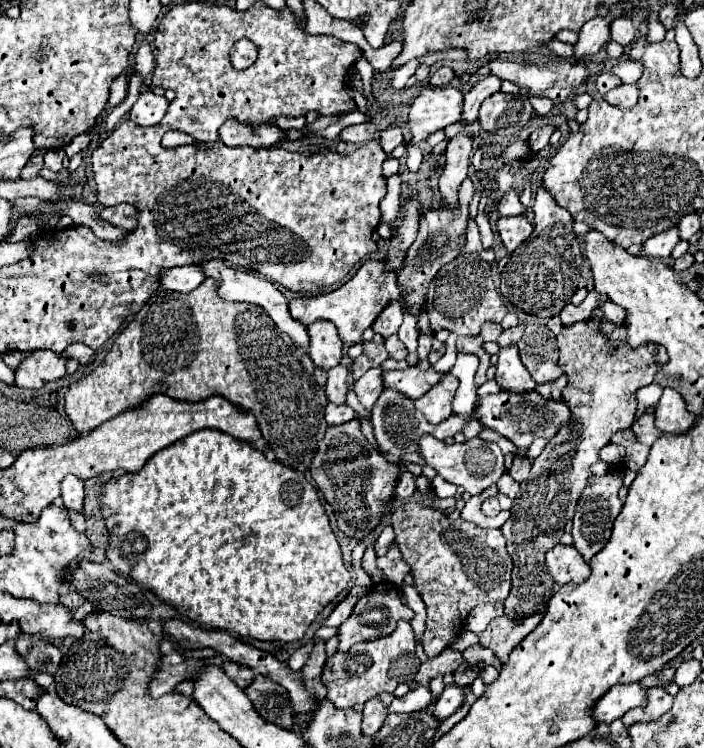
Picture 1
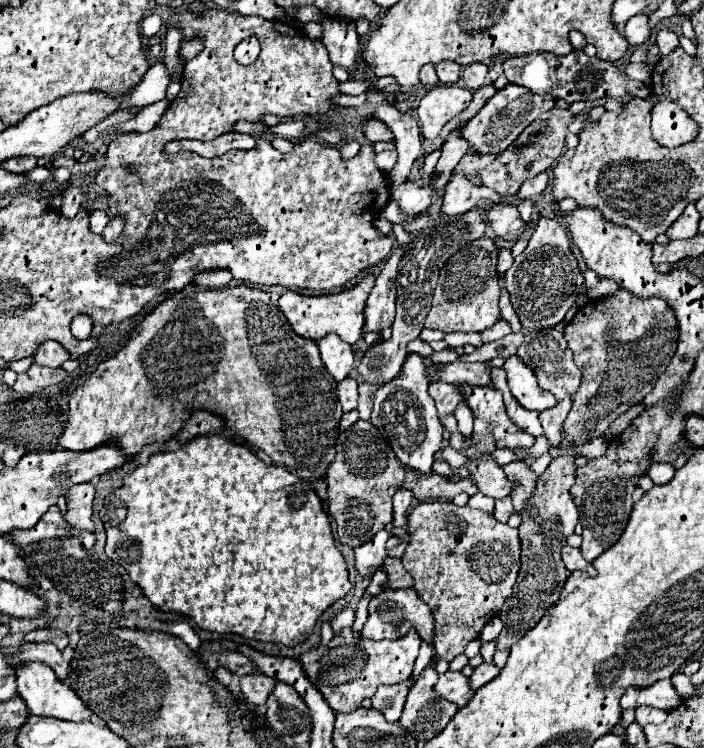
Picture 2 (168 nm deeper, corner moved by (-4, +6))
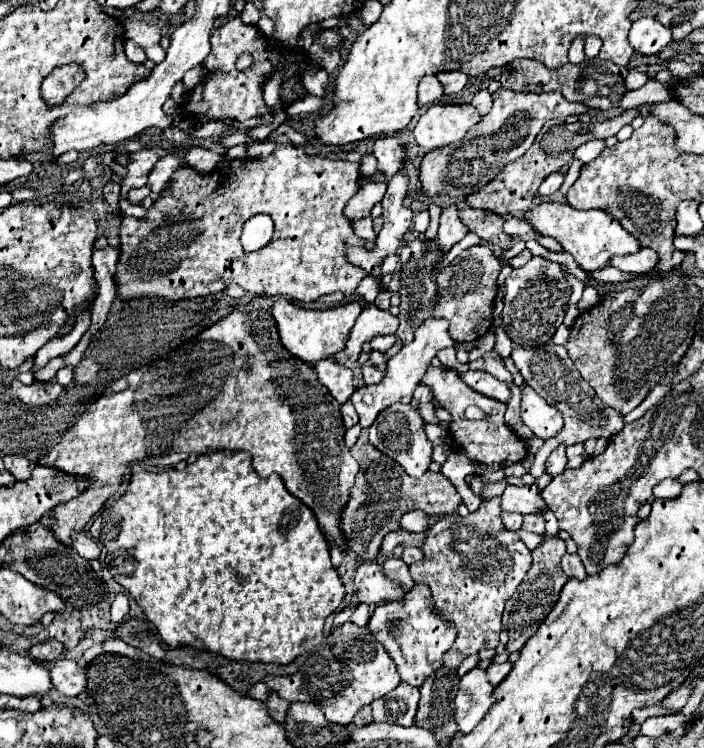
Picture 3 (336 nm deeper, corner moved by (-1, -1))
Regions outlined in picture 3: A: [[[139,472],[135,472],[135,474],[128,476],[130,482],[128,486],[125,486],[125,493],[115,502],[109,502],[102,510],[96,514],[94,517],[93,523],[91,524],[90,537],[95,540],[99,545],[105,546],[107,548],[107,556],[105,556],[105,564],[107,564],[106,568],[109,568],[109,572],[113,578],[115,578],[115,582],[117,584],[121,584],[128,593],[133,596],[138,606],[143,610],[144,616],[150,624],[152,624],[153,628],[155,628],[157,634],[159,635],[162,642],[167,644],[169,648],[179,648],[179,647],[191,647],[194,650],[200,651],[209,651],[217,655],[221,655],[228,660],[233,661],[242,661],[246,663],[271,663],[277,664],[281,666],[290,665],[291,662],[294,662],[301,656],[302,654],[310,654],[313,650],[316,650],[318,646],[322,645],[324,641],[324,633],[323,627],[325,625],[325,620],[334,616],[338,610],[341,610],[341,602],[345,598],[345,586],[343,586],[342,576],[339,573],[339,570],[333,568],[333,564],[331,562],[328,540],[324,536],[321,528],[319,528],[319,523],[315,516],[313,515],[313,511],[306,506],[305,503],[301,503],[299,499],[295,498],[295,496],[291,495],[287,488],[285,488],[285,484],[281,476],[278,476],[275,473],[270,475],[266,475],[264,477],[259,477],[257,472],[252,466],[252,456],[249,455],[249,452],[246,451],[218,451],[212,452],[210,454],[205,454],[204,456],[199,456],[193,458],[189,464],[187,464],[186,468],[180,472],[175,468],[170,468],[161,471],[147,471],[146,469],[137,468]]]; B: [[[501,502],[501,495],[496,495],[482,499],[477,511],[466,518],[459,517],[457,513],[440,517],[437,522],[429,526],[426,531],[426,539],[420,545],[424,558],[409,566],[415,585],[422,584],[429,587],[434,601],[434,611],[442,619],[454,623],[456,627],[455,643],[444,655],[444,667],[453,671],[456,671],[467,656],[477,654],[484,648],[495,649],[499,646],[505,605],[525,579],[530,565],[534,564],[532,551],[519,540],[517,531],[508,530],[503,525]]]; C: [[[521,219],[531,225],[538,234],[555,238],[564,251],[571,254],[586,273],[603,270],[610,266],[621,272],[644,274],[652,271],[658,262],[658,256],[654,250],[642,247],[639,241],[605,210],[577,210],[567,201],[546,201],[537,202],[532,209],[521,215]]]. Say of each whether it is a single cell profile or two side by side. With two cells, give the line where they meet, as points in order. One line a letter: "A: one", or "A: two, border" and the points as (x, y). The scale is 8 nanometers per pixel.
A: one
B: one
C: two, border (642, 247), (631, 254), (615, 254), (607, 262), (608, 265)

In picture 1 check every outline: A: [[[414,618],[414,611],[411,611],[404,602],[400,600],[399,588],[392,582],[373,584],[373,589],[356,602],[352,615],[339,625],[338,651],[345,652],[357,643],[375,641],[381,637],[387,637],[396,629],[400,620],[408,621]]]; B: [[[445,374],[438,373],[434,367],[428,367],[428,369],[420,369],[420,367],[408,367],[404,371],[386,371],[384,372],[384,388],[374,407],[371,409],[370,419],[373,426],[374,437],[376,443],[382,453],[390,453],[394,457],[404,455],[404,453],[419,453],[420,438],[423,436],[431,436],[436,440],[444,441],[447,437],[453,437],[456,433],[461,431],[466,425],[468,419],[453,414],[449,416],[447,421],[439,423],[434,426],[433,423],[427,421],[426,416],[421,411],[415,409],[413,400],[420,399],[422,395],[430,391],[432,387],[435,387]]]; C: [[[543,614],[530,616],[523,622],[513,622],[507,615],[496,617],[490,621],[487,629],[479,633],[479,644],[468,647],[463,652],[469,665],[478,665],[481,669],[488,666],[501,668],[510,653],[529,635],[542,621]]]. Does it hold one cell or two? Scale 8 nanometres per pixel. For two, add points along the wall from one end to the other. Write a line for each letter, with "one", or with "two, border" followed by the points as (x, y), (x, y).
A: one
B: two, border (385, 388), (390, 387), (402, 391), (412, 400)
C: two, border (479, 644), (492, 649), (501, 661)

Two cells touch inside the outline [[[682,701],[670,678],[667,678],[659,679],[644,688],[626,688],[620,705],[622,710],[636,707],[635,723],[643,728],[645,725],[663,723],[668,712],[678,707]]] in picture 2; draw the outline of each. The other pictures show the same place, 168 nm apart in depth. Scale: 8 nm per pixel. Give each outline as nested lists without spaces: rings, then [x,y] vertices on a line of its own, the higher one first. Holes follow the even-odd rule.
[[[667,678],[659,679],[644,688],[634,688],[634,686],[626,688],[626,692],[620,699],[620,705],[622,710],[629,707],[650,706],[669,712],[678,707],[682,701],[670,678]]]
[[[639,706],[635,711],[635,723],[638,723],[642,728],[649,724],[663,723],[668,715],[668,712],[650,706]]]

